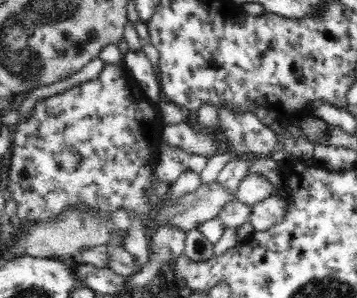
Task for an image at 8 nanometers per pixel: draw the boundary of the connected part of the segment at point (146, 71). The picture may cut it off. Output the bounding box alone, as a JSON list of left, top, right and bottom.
[122,50,161,104]

